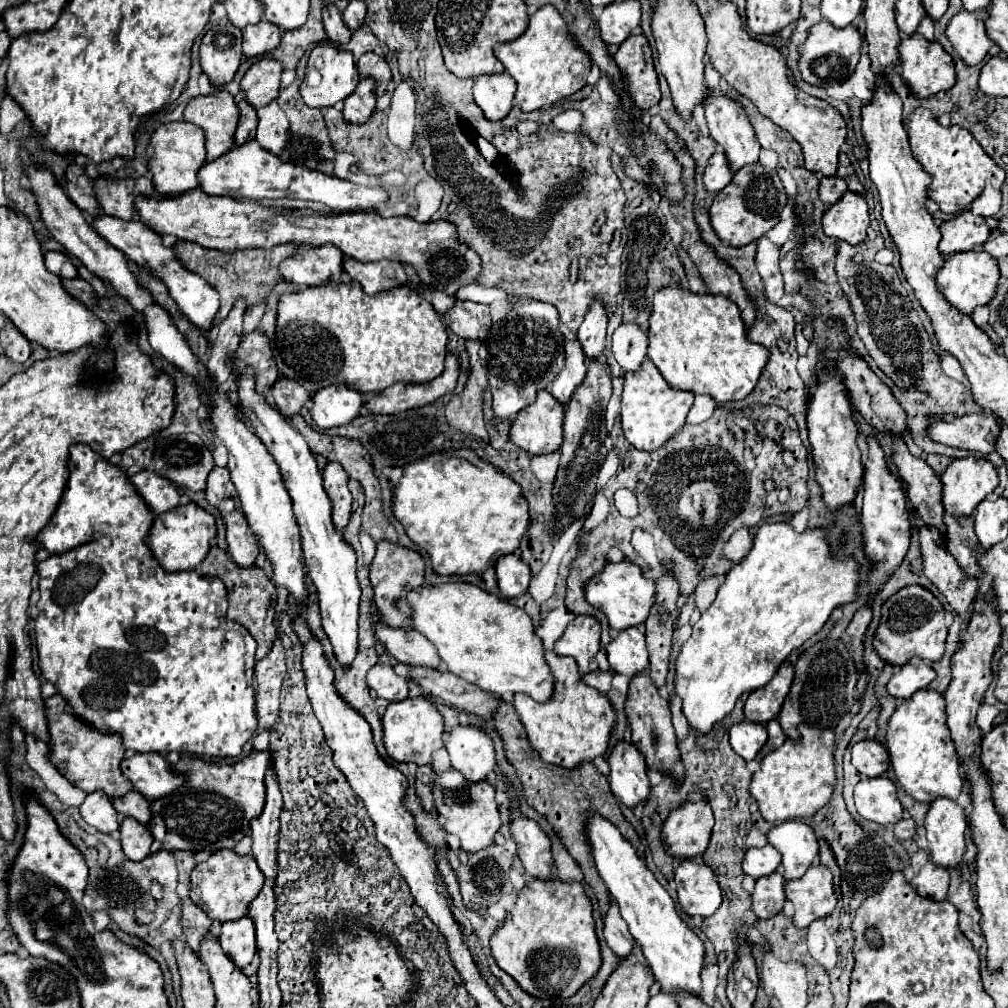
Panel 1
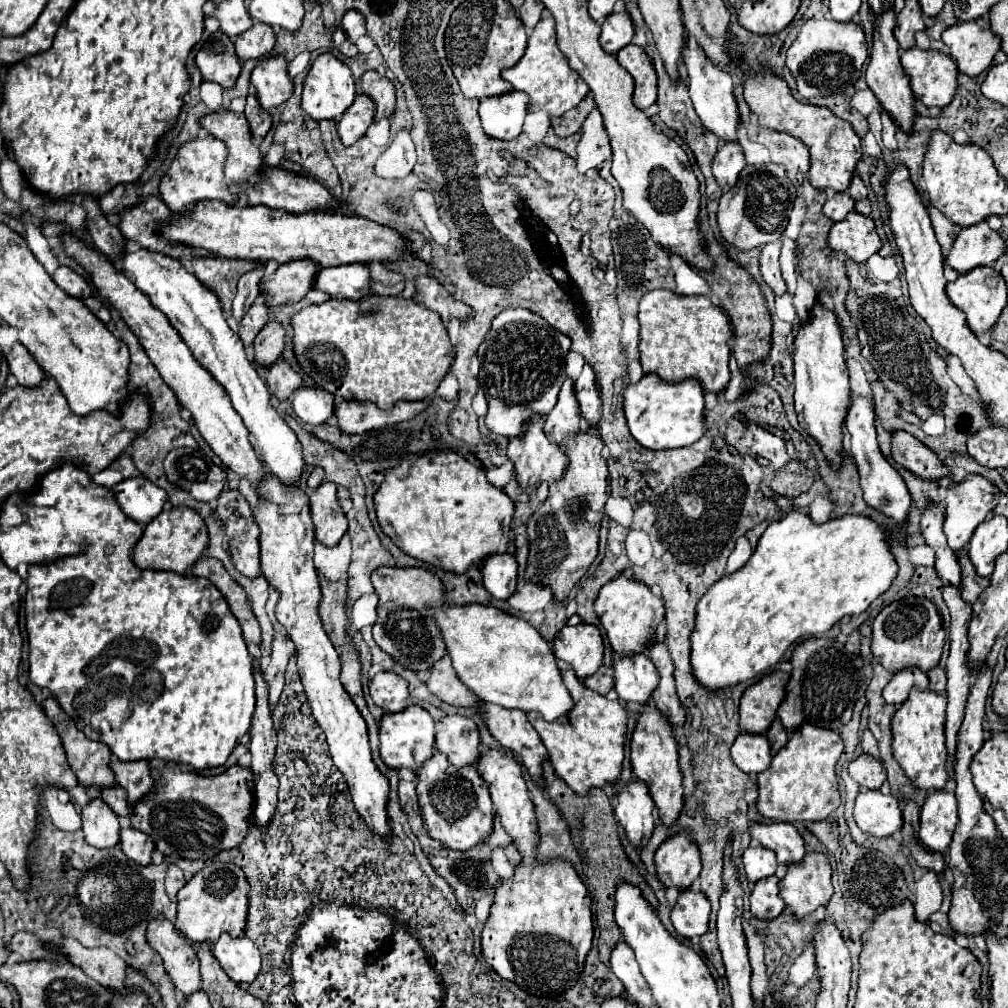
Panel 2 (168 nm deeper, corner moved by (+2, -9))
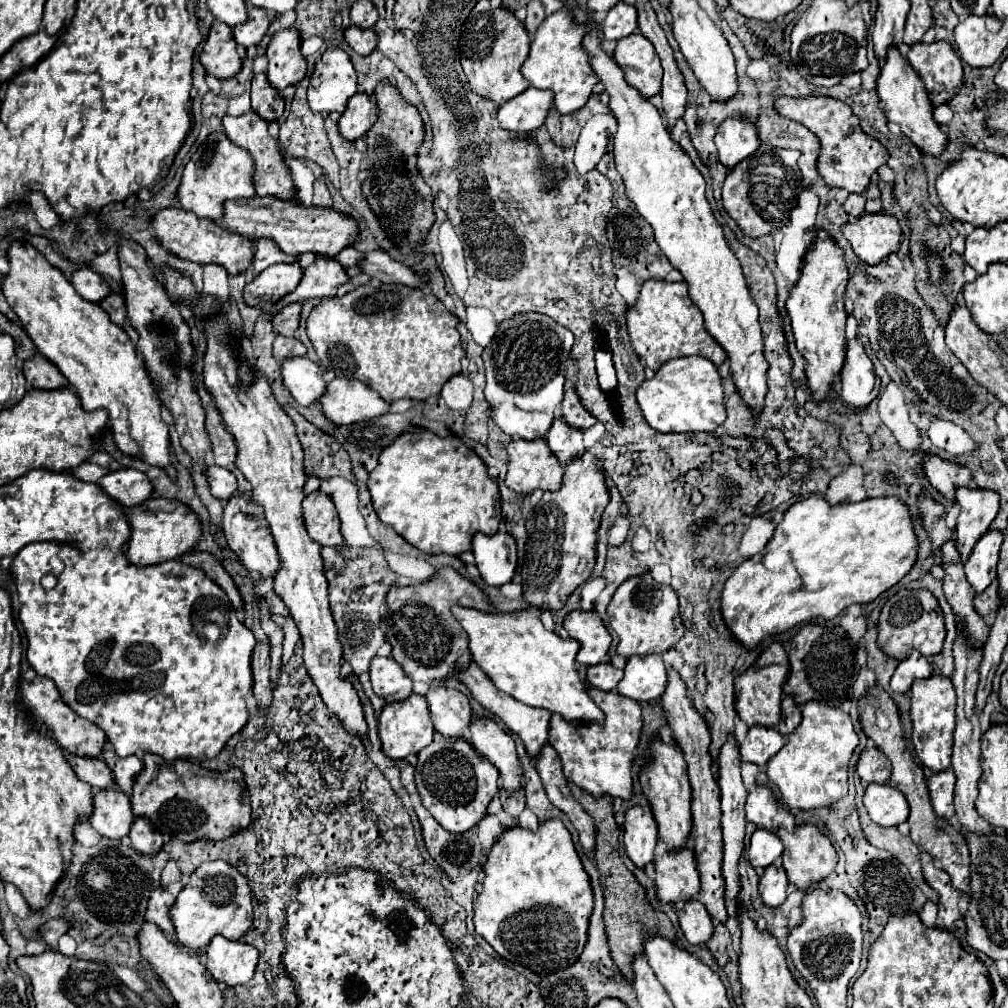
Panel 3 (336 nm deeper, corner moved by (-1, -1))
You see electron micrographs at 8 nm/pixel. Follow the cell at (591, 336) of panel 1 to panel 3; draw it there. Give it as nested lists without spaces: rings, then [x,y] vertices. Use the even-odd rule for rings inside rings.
[[[569,384],[565,386],[565,398],[561,402],[559,416],[571,428],[577,428],[577,430],[587,430],[597,424],[597,420],[593,416],[589,416],[589,412],[585,412],[585,408],[581,408],[581,400],[577,400],[577,392],[573,392],[573,388]]]

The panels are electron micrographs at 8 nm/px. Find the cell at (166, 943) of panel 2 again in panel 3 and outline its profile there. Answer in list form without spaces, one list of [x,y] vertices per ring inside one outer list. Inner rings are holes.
[[[159,886],[151,892],[151,898],[147,904],[147,914],[145,914],[147,916],[145,920],[163,928],[163,932],[165,932],[165,936],[169,936],[169,940],[173,940],[173,924],[169,920],[169,908],[173,906],[173,900],[175,900],[175,896]]]

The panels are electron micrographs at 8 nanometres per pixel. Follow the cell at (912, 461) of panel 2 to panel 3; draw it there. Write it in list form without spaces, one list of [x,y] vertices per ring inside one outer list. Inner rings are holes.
[[[931,454],[925,456],[923,470],[925,470],[927,480],[931,482],[931,486],[933,486],[937,492],[941,492],[943,498],[949,500],[949,502],[955,500],[957,488],[971,486],[971,480],[973,480],[973,474],[971,474],[969,468],[959,466],[959,464],[955,464],[955,462],[941,460],[941,458],[931,456]]]

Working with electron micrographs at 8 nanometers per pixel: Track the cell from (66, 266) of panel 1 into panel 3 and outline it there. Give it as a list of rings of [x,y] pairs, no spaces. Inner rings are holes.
[[[81,268],[73,274],[73,286],[75,290],[89,302],[99,304],[101,300],[105,300],[105,296],[109,296],[113,290],[111,286],[103,280],[101,274],[93,272],[91,268]]]

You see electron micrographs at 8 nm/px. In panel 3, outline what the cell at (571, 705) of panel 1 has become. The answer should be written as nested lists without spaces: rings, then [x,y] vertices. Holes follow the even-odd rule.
[[[589,688],[589,696],[595,700],[599,708],[605,712],[605,726],[593,722],[569,722],[553,714],[549,744],[557,750],[565,778],[575,786],[587,790],[595,798],[611,796],[627,800],[633,794],[633,776],[631,766],[635,760],[635,748],[639,744],[643,718],[641,706],[633,698],[619,696],[615,692],[601,692],[597,688]]]

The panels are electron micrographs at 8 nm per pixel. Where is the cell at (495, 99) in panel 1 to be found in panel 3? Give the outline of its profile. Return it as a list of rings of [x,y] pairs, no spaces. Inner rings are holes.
[[[527,88],[527,92],[505,102],[497,114],[501,128],[511,132],[535,132],[545,124],[549,110],[553,108],[553,92]]]

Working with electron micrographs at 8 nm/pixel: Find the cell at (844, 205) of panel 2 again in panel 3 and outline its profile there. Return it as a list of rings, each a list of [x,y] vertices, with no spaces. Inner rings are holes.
[[[849,194],[849,198],[847,198],[847,202],[845,202],[843,208],[845,208],[845,212],[849,216],[855,216],[855,218],[863,216],[865,214],[865,196],[861,196],[861,194]]]

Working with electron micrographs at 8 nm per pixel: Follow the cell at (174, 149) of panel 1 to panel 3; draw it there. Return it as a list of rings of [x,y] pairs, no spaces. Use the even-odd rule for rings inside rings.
[[[213,132],[199,150],[191,156],[183,170],[181,186],[177,192],[177,198],[181,202],[183,210],[195,212],[199,218],[209,220],[221,220],[223,218],[223,206],[225,200],[231,198],[253,198],[255,196],[255,184],[253,184],[253,172],[255,164],[249,152],[233,144],[227,134]]]

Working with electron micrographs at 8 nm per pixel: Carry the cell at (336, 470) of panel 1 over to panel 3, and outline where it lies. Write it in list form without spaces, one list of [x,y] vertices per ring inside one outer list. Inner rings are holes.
[[[313,492],[305,496],[303,500],[303,522],[309,532],[309,536],[321,544],[321,546],[331,546],[331,548],[341,548],[343,546],[343,536],[341,536],[341,522],[335,510],[333,500],[323,494],[323,492]]]

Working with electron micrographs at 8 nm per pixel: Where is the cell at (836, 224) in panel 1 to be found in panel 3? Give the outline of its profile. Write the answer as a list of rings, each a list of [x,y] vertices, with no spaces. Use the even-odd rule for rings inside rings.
[[[865,214],[855,224],[845,224],[843,234],[855,254],[869,266],[895,254],[901,244],[899,220],[889,214]]]

